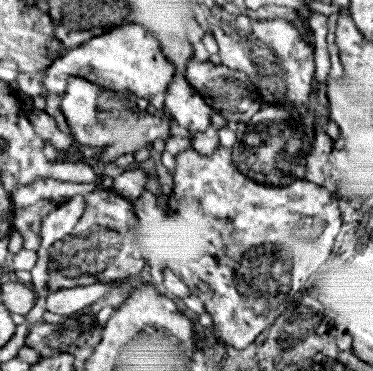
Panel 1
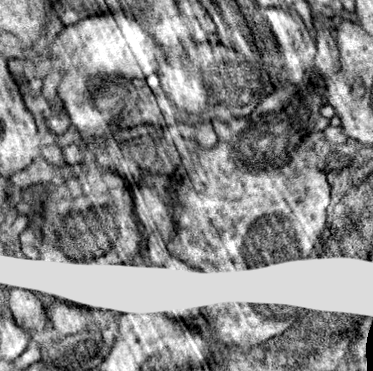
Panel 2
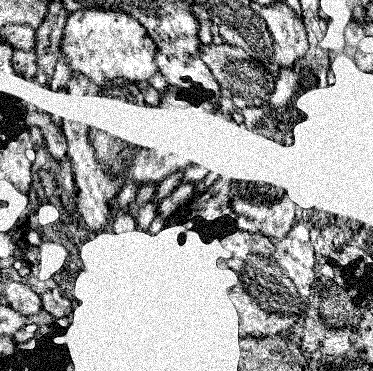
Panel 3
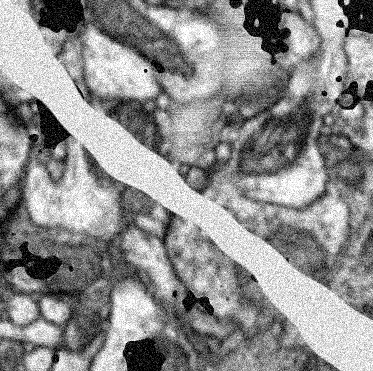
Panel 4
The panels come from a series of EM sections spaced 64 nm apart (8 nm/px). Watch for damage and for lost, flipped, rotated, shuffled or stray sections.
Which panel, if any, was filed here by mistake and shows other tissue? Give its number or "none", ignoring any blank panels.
none

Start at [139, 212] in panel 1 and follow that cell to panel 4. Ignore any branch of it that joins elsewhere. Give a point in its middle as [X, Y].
[144, 250]

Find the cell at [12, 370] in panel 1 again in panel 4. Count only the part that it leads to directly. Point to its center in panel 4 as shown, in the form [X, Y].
[41, 360]

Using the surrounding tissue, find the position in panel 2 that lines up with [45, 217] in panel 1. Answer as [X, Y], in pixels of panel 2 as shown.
[45, 198]

